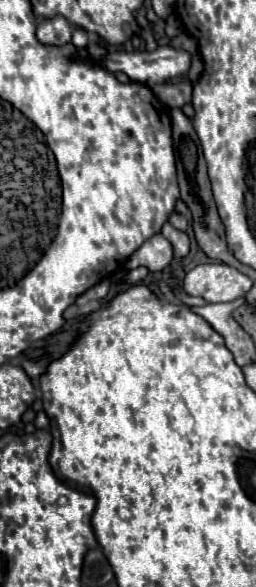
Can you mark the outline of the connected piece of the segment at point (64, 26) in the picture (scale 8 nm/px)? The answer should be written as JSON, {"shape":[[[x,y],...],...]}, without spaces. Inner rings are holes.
{"shape":[[[63,16],[41,18],[37,22],[37,38],[49,46],[67,44],[71,40],[71,32],[73,32],[73,26]]]}

